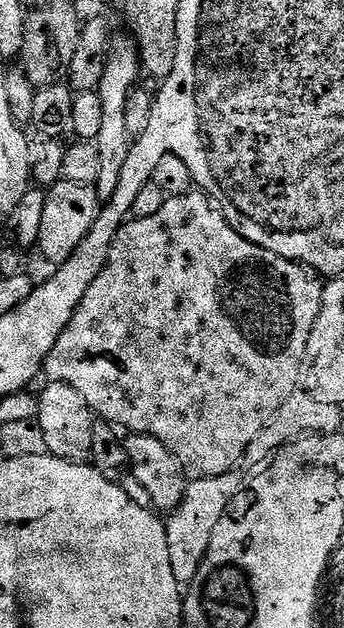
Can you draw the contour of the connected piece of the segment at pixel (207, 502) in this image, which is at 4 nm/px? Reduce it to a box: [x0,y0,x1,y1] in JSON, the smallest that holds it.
[165,471,243,563]

